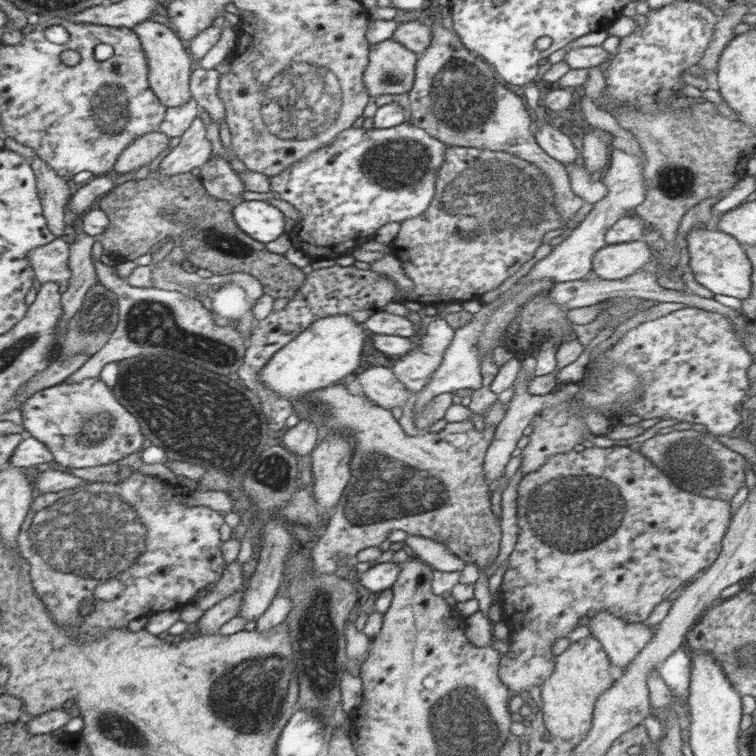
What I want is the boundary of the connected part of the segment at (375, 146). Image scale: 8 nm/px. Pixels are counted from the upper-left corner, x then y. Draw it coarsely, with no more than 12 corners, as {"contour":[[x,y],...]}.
{"contour":[[350,127],[269,177],[336,259],[435,197],[446,144]]}

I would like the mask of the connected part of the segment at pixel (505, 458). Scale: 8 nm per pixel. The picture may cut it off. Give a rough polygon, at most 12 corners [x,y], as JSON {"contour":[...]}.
{"contour":[[518,371],[514,395],[484,452],[489,485],[505,467],[545,408],[573,398],[579,383],[545,395],[528,393],[527,371]]}

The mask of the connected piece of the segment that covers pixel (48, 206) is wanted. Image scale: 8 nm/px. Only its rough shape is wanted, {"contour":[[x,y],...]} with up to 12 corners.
{"contour":[[37,155],[35,172],[46,227],[66,228],[69,181]]}

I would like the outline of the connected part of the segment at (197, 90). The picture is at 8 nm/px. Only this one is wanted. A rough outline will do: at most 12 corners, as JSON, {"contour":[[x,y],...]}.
{"contour":[[194,67],[189,89],[210,120],[226,120],[216,69]]}

